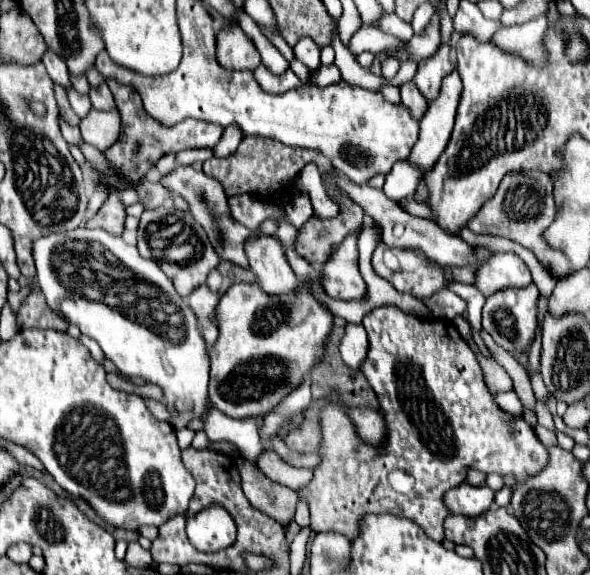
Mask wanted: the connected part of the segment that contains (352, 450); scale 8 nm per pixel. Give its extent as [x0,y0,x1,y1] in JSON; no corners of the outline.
[297,306,547,542]

